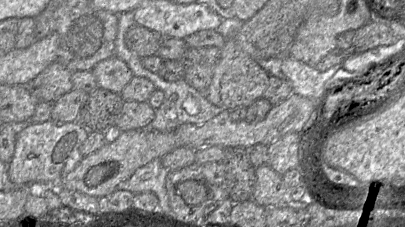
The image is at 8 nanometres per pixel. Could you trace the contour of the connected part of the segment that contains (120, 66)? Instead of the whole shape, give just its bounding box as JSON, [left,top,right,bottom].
[91,56,134,94]

